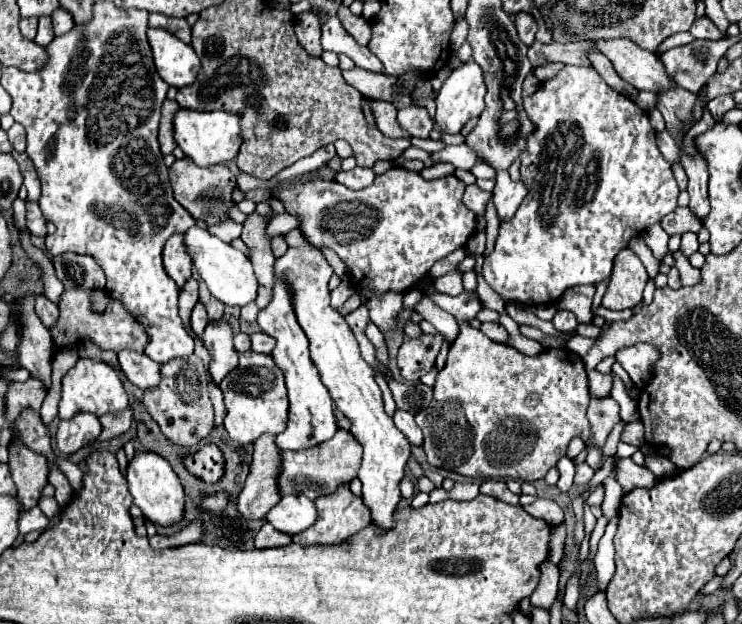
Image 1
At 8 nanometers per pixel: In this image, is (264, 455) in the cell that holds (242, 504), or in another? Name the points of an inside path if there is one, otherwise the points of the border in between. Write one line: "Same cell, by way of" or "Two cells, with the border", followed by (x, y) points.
Same cell, by way of (258, 479)

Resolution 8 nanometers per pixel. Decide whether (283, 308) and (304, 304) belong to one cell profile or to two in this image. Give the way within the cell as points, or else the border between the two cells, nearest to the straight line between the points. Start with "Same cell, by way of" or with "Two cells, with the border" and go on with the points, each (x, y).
Two cells, with the border (275, 273), (282, 278), (286, 278), (293, 290), (294, 314), (297, 314), (297, 321), (301, 324), (302, 330), (309, 340), (311, 359)

